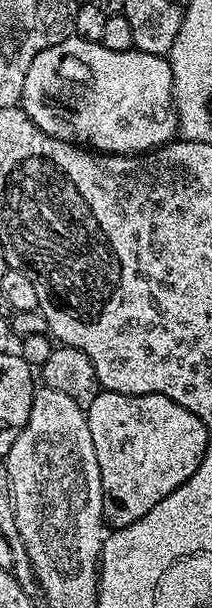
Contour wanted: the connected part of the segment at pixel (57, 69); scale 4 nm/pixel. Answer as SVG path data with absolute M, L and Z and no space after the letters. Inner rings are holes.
M76 35L41 51L25 75L21 108L50 137L70 141L96 153L145 153L176 140L179 116L175 113L173 75L166 56L141 53L138 49L109 51L98 41L86 41Z

